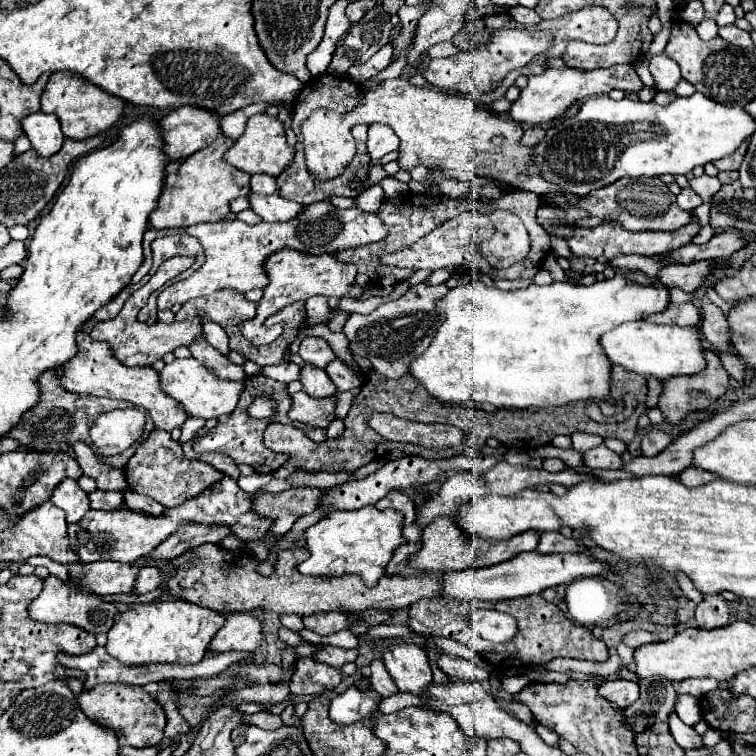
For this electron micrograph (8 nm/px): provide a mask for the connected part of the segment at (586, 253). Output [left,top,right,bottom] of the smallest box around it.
[567,215,701,259]

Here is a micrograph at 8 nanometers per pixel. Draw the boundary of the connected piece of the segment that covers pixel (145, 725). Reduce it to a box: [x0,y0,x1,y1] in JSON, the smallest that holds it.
[79,683,167,747]

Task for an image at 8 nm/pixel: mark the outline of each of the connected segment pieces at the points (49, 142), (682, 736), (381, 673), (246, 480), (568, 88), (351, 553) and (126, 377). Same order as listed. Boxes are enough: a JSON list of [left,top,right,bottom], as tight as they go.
[[21,111,65,157],[669,713,703,749],[371,659,399,697],[239,473,273,493],[511,65,643,125],[297,505,405,587],[59,331,189,431]]

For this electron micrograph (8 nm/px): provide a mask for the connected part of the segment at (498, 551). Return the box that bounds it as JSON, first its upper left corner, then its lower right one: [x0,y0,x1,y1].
[409,517,539,571]

